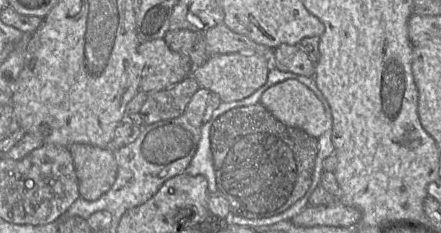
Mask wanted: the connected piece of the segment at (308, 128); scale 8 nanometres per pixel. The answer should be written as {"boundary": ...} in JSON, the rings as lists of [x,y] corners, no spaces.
{"boundary":[[[287,79],[271,86],[263,93],[260,103],[283,124],[301,129],[315,138],[326,131],[326,114],[321,101],[296,79]]]}

